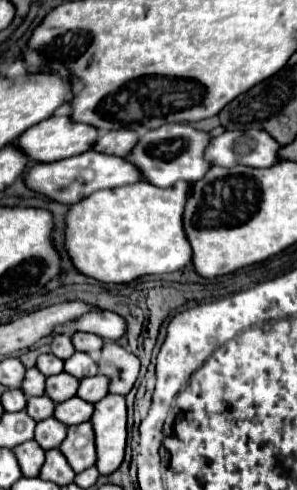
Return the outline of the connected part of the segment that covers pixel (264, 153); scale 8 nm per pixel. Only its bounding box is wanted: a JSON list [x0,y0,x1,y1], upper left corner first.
[204,129,280,169]

